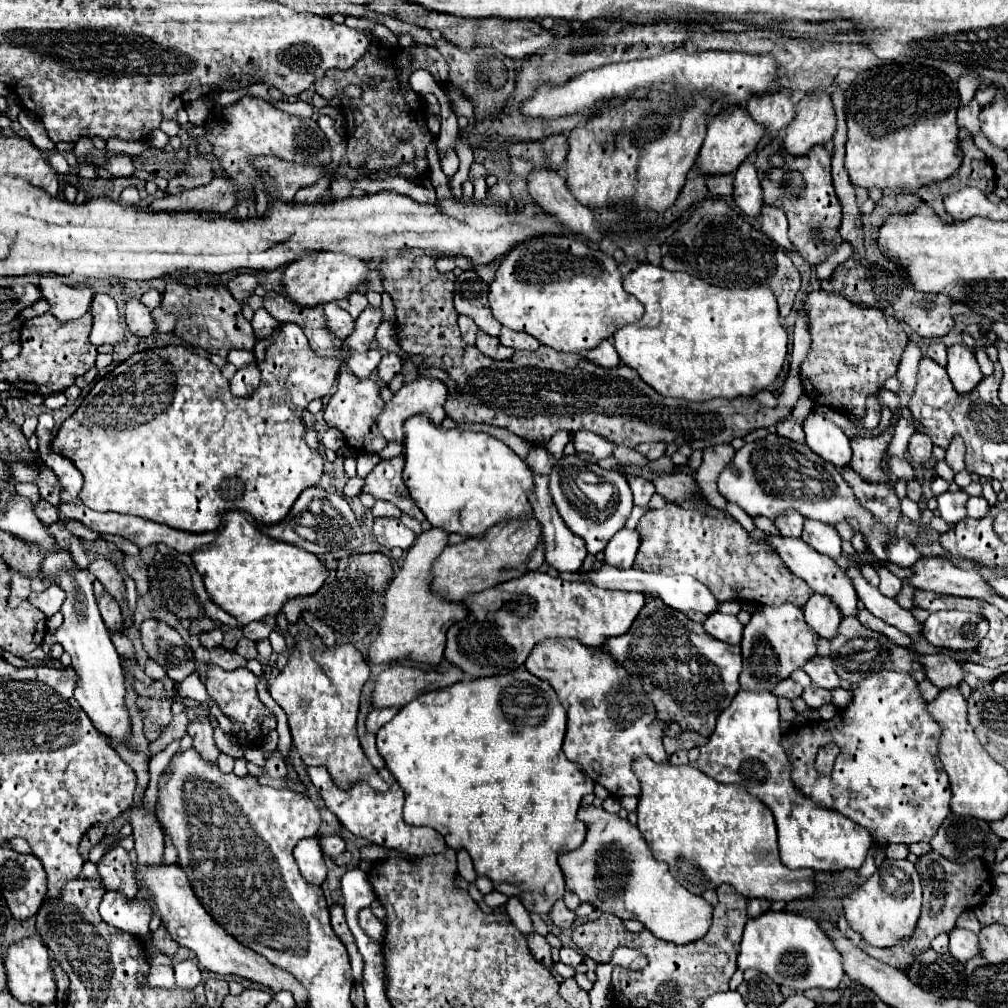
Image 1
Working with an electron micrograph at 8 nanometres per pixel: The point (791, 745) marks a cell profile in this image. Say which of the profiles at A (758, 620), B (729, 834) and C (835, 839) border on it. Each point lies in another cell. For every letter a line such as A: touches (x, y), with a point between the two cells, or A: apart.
A: apart
B: apart
C: touches (817, 802)

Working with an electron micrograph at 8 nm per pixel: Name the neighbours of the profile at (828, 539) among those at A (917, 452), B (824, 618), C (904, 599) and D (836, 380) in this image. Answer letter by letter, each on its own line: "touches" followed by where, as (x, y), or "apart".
A: apart
B: apart
C: apart
D: apart

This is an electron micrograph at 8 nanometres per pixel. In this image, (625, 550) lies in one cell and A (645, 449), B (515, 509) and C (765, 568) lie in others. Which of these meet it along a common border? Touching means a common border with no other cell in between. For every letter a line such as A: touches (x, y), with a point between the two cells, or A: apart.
A: apart
B: apart
C: touches (639, 544)

